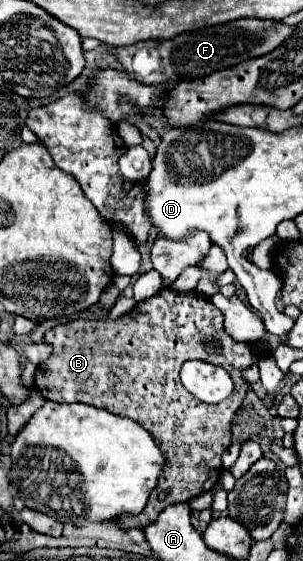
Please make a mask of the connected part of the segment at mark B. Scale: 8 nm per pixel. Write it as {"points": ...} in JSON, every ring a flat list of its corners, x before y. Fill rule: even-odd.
{"points":[[162,288,152,298,138,302,128,314,124,314,116,320,110,320,110,318,74,320,68,324,60,324,44,334,44,340,48,344,52,344,54,352,46,362,42,362,38,366,36,388,46,400,68,402,68,404,82,402,82,404,106,408,108,412,114,412,120,416,128,416,128,418,136,420,142,428,146,428,152,434,154,442,166,454,168,462,160,476,158,488,150,496,148,506,144,508,144,514,142,514,142,516,150,516,150,522,154,522,166,506,164,502,158,500,160,488,168,492,166,500,176,500,176,502,178,500,188,502,190,498,214,488,214,484,218,482,218,478,222,474,222,454,232,444,230,420,234,418,236,410,240,408,240,404,250,388,250,384,242,378,242,370,254,366,262,356,266,356,250,342,234,342,232,336,226,334,222,324,224,324,224,314,210,302,208,296,204,296,200,292,176,292,172,288],[208,336,216,336,220,340,220,344,222,344,220,356,210,356,204,350,202,340],[186,360,202,360,202,362,218,364,224,370,228,370,228,374,234,380,234,392,230,394,230,398,226,398,224,402,218,402,218,404,206,404,206,402,200,402,198,398,194,398,180,382,180,368]]}

